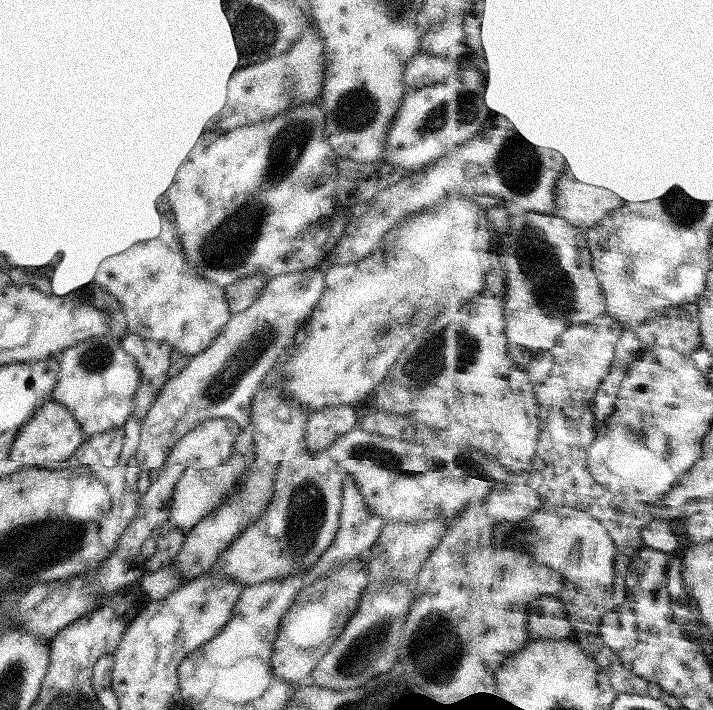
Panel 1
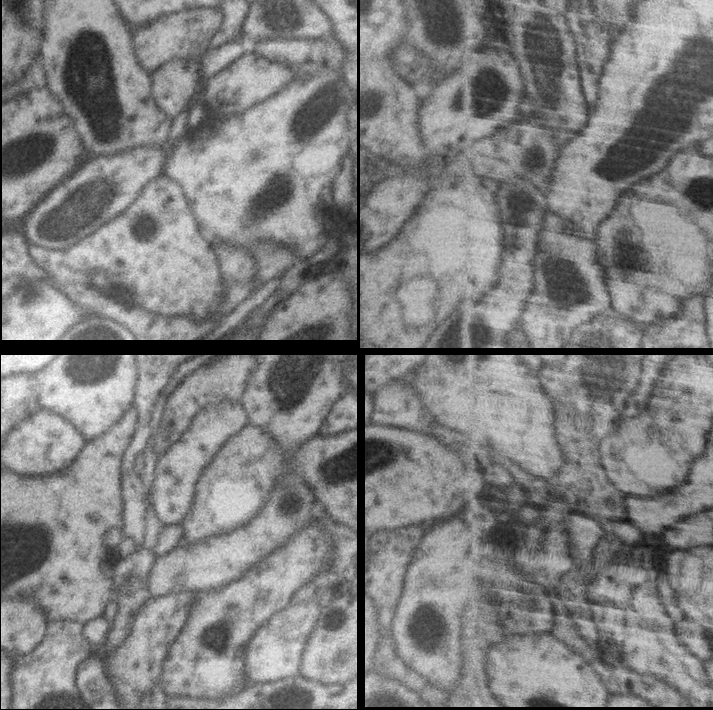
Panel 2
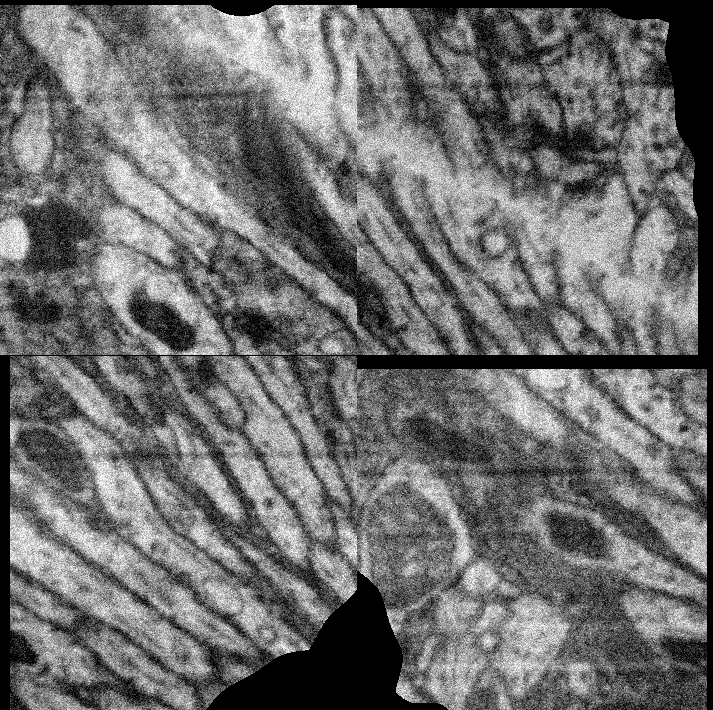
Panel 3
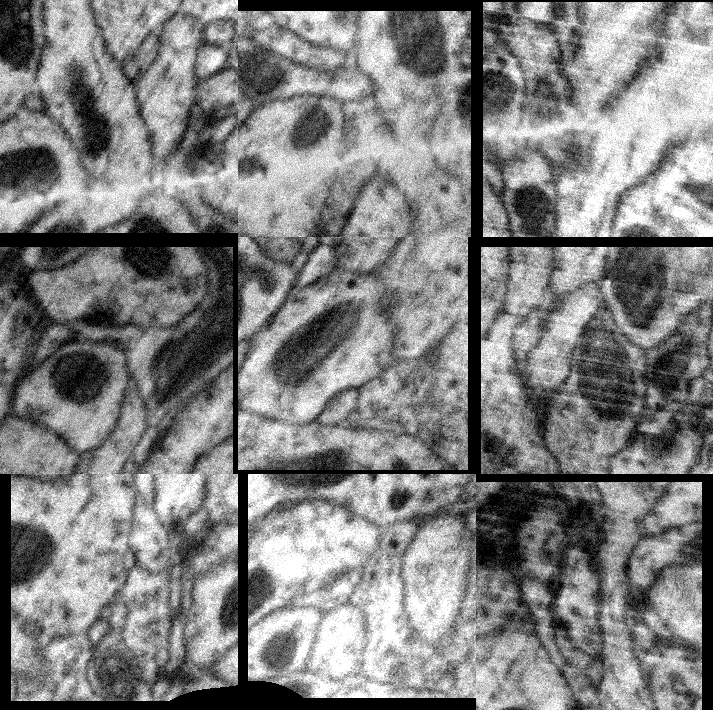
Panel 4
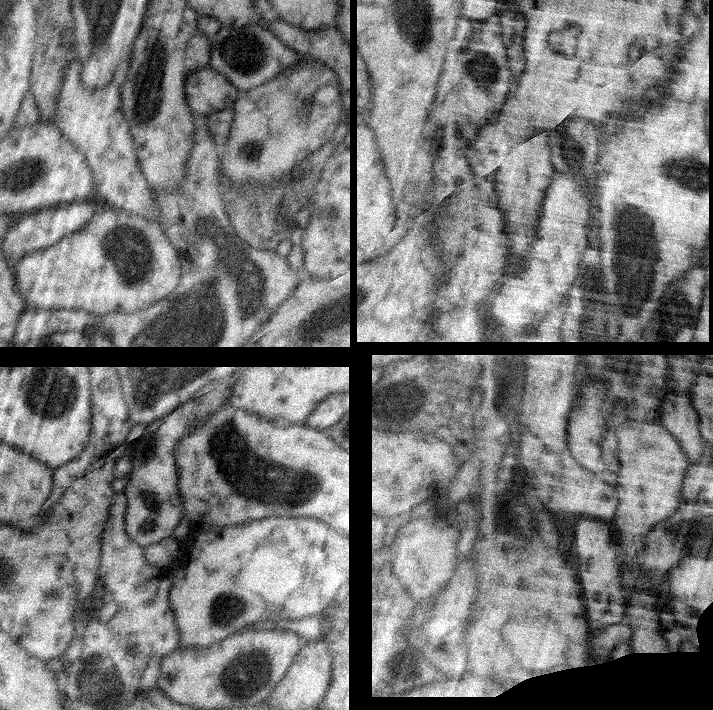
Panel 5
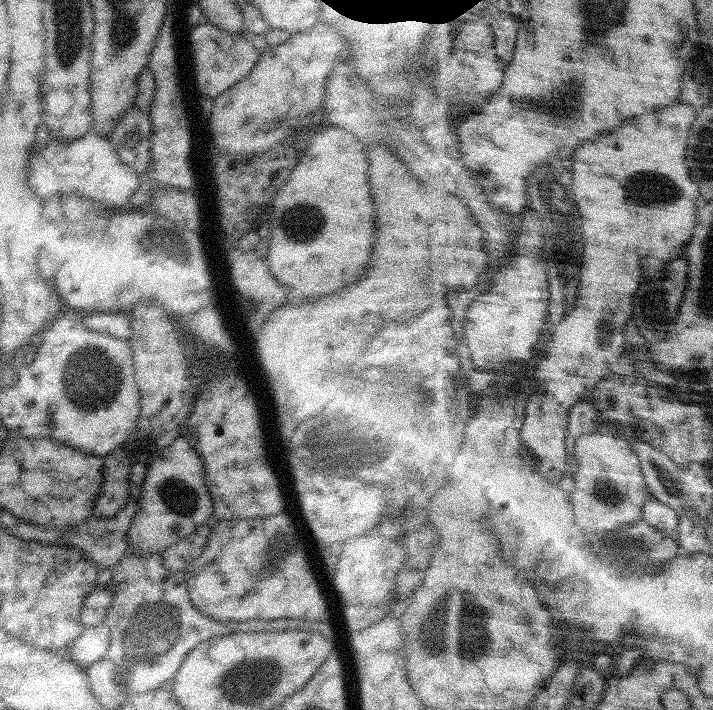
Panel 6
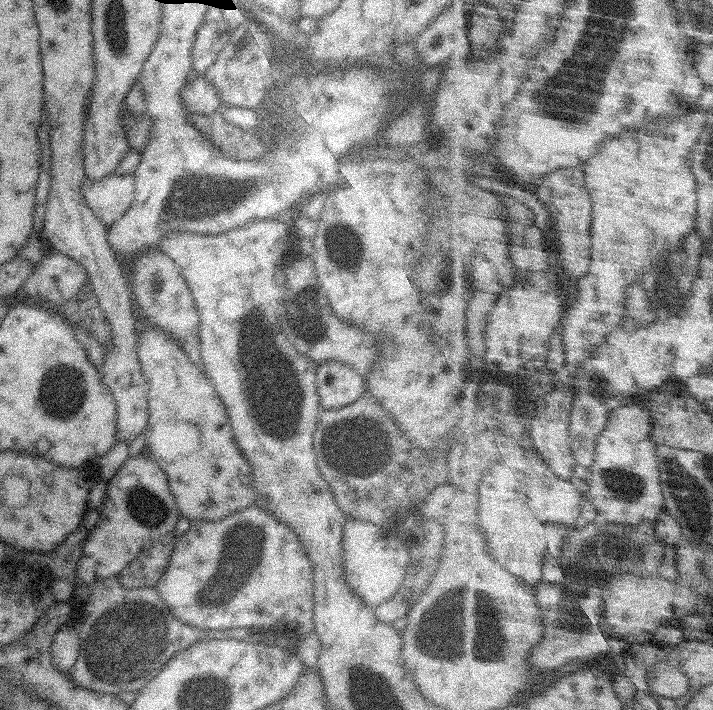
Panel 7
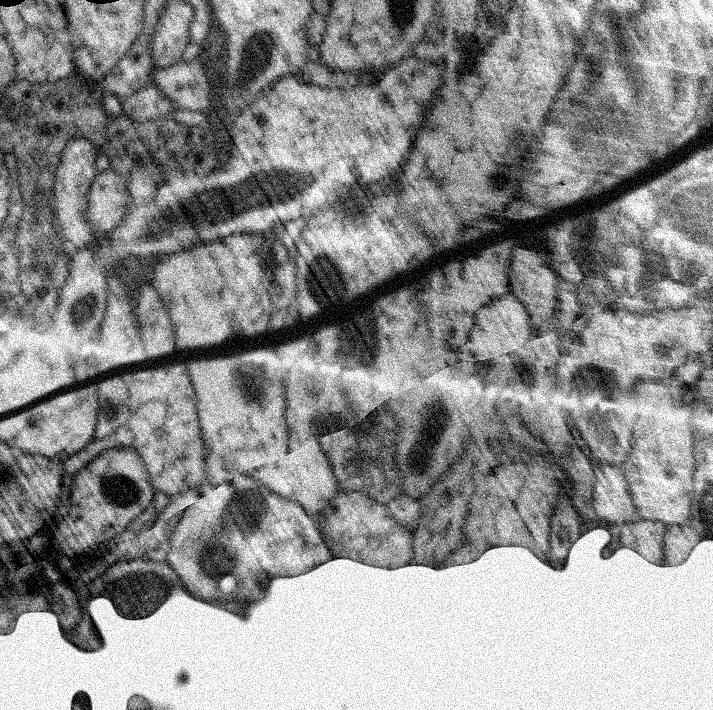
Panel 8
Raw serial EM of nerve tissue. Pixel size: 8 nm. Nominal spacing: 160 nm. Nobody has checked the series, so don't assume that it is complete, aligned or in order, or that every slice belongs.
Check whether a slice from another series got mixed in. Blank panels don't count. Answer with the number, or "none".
3

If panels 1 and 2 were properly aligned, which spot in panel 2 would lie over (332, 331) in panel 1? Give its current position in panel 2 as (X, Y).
(346, 316)

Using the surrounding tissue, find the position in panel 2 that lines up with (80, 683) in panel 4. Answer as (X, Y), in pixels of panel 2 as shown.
(63, 692)

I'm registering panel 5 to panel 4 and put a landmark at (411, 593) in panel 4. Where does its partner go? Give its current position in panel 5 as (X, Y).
(419, 586)

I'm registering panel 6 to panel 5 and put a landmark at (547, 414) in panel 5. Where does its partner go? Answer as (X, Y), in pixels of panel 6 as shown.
(504, 430)

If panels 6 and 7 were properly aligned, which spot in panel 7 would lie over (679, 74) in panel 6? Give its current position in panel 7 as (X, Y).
(690, 68)

